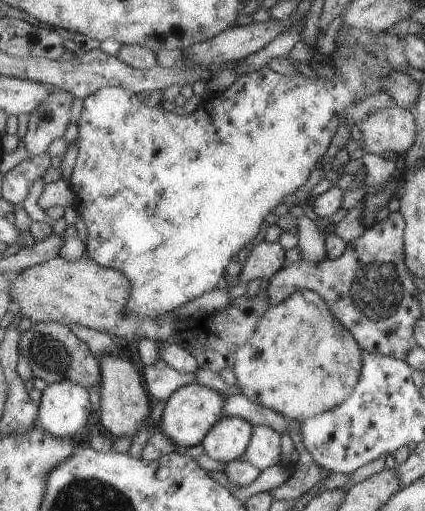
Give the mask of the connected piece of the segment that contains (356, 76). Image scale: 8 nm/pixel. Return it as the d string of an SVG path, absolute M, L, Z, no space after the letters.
M348 29L354 37L349 41L342 41L336 45L330 59L335 61L337 70L332 69L330 79L321 77L304 77L304 74L296 72L287 76L277 74L267 65L253 72L242 74L228 89L223 92L205 97L204 103L196 106L193 112L182 114L180 111L168 111L148 107L136 98L131 91L108 86L99 89L98 92L87 95L82 101L82 112L77 122L78 150L75 163L70 175L69 187L75 195L75 203L72 205L76 213L82 216L82 221L87 227L87 242L84 255L94 260L98 265L106 266L122 272L131 283L131 295L123 312L125 314L140 314L149 318L157 318L171 312L187 301L202 296L204 292L211 292L218 283L218 279L224 273L224 267L228 265L230 257L236 255L246 243L254 239L258 233L258 227L262 225L264 217L290 193L294 193L310 175L316 161L326 153L330 139L336 133L338 123L344 119L344 109L348 105L362 101L369 95L376 94L383 89L383 80L391 72L406 73L407 59L404 55L405 41L396 34L387 34L386 31L373 34L370 30Z

